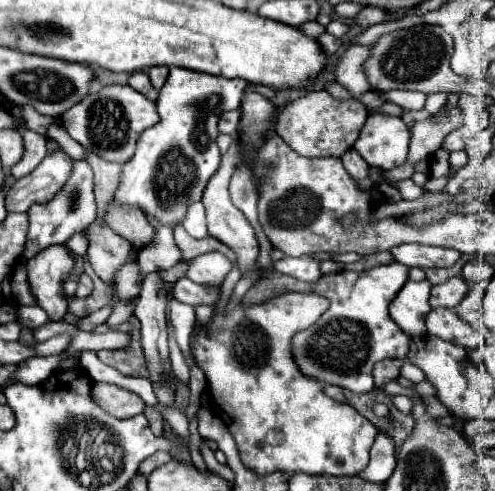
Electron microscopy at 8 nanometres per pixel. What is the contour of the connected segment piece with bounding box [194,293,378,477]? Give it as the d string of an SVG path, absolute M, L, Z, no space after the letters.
M286 293L282 297L274 297L274 301L266 301L266 305L254 305L254 309L250 307L236 307L232 313L222 313L222 317L212 317L214 315L214 307L196 307L196 323L204 325L204 331L198 335L198 341L194 343L194 357L198 359L198 365L202 367L202 371L206 373L208 379L208 387L210 387L210 407L216 415L220 415L220 419L226 423L226 427L230 429L232 437L236 439L238 451L240 451L240 459L242 463L256 471L258 475L266 475L272 471L284 471L290 475L294 473L310 473L310 475L356 475L362 473L368 465L368 453L370 447L374 443L374 437L378 433L378 429L366 419L362 417L354 407L346 405L346 403L336 403L330 397L326 397L322 393L322 383L318 381L310 381L310 377L302 377L298 373L298 367L294 367L294 361L290 361L290 337L298 331L304 329L306 325L312 325L314 321L318 321L318 317L328 309L328 301L316 293Z

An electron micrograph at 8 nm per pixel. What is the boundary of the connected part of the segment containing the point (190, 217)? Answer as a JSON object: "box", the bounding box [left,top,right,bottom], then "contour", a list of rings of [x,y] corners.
{"box":[182,203,208,239],"contour":[[[194,203],[194,205],[188,209],[186,221],[184,221],[182,225],[184,225],[184,229],[188,231],[188,235],[192,235],[194,239],[202,239],[202,237],[206,237],[208,231],[206,231],[204,205],[202,205],[202,203]]]}

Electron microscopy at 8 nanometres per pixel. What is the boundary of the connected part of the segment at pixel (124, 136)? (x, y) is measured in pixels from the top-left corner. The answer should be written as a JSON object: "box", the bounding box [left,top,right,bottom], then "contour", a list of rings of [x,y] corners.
{"box":[62,85,158,163],"contour":[[[108,85],[62,115],[62,127],[88,151],[100,155],[106,161],[124,163],[134,155],[138,135],[158,121],[156,103],[134,91],[130,85]]]}

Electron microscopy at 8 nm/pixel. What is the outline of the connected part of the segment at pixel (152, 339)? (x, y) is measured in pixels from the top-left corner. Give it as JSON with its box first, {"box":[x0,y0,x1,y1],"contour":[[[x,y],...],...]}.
{"box":[134,271,174,405],"contour":[[[160,271],[146,275],[142,283],[142,293],[136,301],[134,315],[142,323],[142,347],[144,347],[144,355],[146,355],[148,369],[150,369],[150,381],[154,383],[154,393],[162,405],[172,405],[174,401],[172,391],[164,383],[164,371],[170,369],[170,357],[168,357],[168,341],[166,341],[166,289],[164,289],[164,281],[160,275],[162,275]]]}

